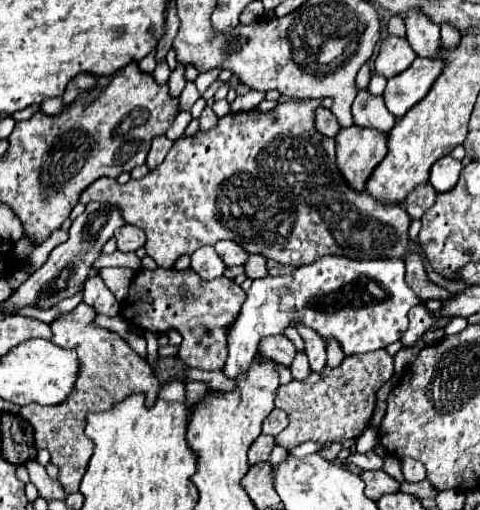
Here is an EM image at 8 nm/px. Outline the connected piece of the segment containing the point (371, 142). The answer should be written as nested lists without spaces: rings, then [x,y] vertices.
[[[344,127],[336,139],[336,163],[350,187],[364,191],[364,183],[374,167],[386,157],[388,135],[372,127]]]

